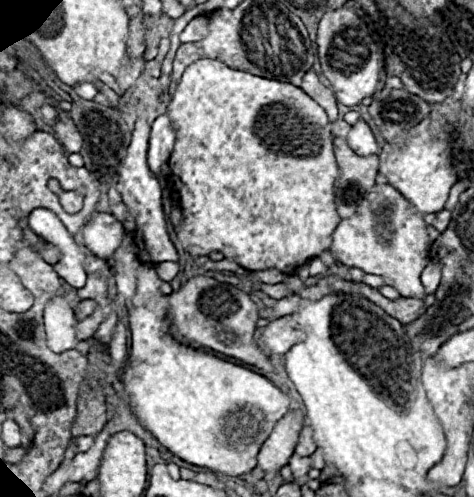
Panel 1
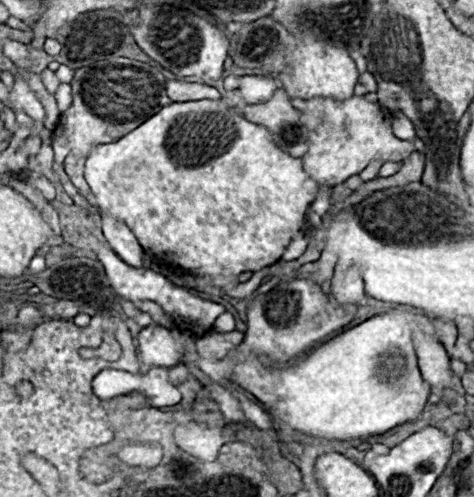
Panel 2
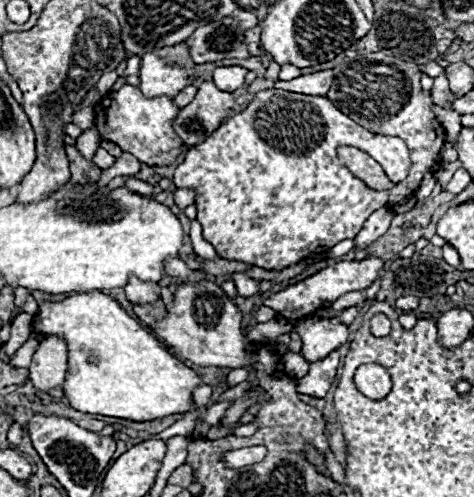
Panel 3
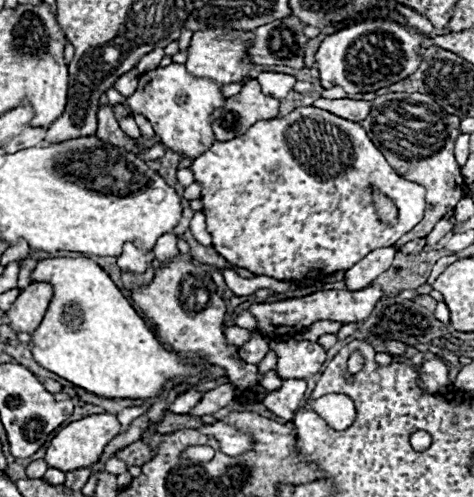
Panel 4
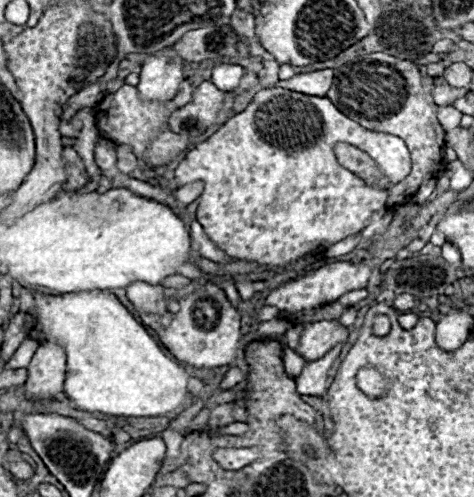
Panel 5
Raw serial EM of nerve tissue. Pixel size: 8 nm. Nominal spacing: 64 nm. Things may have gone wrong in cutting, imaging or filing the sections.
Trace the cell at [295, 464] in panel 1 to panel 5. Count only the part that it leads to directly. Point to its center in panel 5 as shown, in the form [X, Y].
[14, 333]

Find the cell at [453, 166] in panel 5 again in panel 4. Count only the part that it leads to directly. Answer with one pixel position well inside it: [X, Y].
[458, 242]

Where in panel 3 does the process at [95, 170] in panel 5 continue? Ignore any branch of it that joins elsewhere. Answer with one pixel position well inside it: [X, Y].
[89, 142]

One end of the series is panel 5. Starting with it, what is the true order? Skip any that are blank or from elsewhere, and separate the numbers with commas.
5, 3, 4, 2, 1

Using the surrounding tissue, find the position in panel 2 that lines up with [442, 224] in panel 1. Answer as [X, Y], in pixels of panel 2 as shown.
[370, 85]

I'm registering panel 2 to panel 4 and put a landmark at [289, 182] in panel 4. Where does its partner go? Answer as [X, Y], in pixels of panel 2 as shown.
[221, 177]

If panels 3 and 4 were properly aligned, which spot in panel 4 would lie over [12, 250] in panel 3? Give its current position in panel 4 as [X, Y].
[19, 193]

